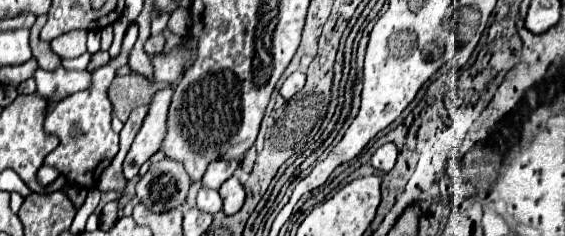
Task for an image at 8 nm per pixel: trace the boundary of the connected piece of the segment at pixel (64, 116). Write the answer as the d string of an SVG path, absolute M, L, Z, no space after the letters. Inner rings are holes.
M133 23L123 37L119 55L111 57L105 65L91 71L91 87L85 91L77 91L77 93L65 97L63 101L59 101L57 109L53 113L49 113L49 117L45 119L45 133L59 137L61 143L45 157L43 165L55 167L63 177L67 177L71 183L75 183L79 187L93 189L99 181L99 173L105 167L109 167L109 163L113 161L113 157L119 151L119 135L111 129L111 101L109 101L107 91L111 81L117 77L117 71L121 67L129 65L129 53L137 41L137 35L139 35L139 25ZM73 123L79 123L83 129L83 133L77 137L71 135Z

